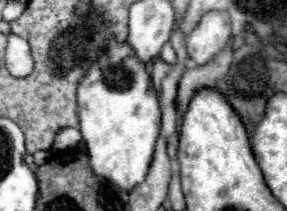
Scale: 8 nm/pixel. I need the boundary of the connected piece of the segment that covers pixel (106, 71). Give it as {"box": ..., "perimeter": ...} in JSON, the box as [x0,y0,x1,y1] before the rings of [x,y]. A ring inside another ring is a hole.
{"box":[76,38,160,192],"perimeter":[[[112,38],[106,52],[92,62],[80,80],[76,98],[80,132],[88,148],[92,170],[130,192],[146,178],[160,132],[160,106],[146,64],[134,58],[130,46]]]}

